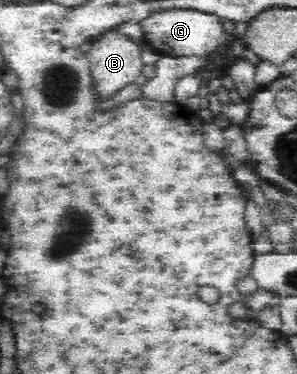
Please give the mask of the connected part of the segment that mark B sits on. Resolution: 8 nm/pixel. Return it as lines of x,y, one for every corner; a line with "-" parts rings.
116,30
104,31
92,39
92,48
87,53
87,60
90,63
91,75
98,95
102,98
110,98
118,90
134,83
145,65
141,60
142,49
136,40

